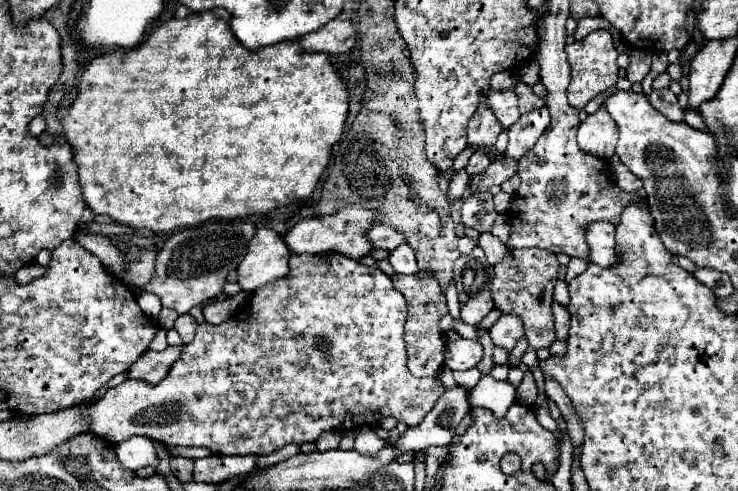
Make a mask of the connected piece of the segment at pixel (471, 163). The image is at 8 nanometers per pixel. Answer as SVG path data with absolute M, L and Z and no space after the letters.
M482 149L482 151L474 151L474 153L470 155L470 159L468 159L466 171L468 171L468 175L482 173L490 163L492 163L492 157L490 157L488 151L484 151L484 149Z

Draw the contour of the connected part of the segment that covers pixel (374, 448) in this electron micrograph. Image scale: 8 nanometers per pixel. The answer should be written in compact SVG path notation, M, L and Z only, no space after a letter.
M360 427L354 443L354 451L366 457L376 457L386 447L386 441L382 441L370 427Z

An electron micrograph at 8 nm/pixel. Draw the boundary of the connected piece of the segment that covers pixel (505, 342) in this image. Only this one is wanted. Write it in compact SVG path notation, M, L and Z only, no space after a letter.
M502 315L492 325L492 329L488 333L490 333L492 343L496 347L502 347L502 349L512 351L516 347L518 339L524 335L524 329L522 329L522 321L516 315Z

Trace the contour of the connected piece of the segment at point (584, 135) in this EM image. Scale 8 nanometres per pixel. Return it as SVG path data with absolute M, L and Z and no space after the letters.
M598 109L594 115L588 115L578 129L578 145L582 151L588 151L600 159L610 159L618 143L618 127L606 111Z

